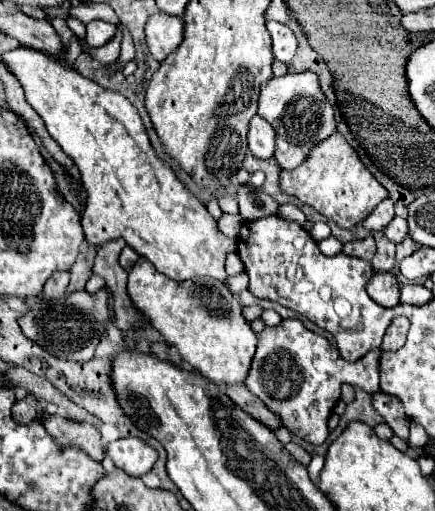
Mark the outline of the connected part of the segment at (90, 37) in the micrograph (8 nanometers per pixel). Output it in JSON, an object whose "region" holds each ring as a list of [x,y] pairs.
{"region":[[[94,19],[86,25],[85,40],[90,47],[100,47],[106,44],[114,33],[116,33],[116,25]]]}

